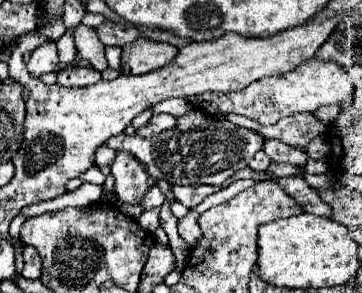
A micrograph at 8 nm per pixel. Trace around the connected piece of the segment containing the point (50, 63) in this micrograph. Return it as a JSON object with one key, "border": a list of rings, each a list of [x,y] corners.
{"border":[[[53,39],[45,41],[43,45],[39,45],[37,49],[33,49],[31,59],[27,63],[27,69],[31,73],[31,77],[39,77],[43,73],[55,71],[59,63],[59,51],[57,51],[57,43]]]}

